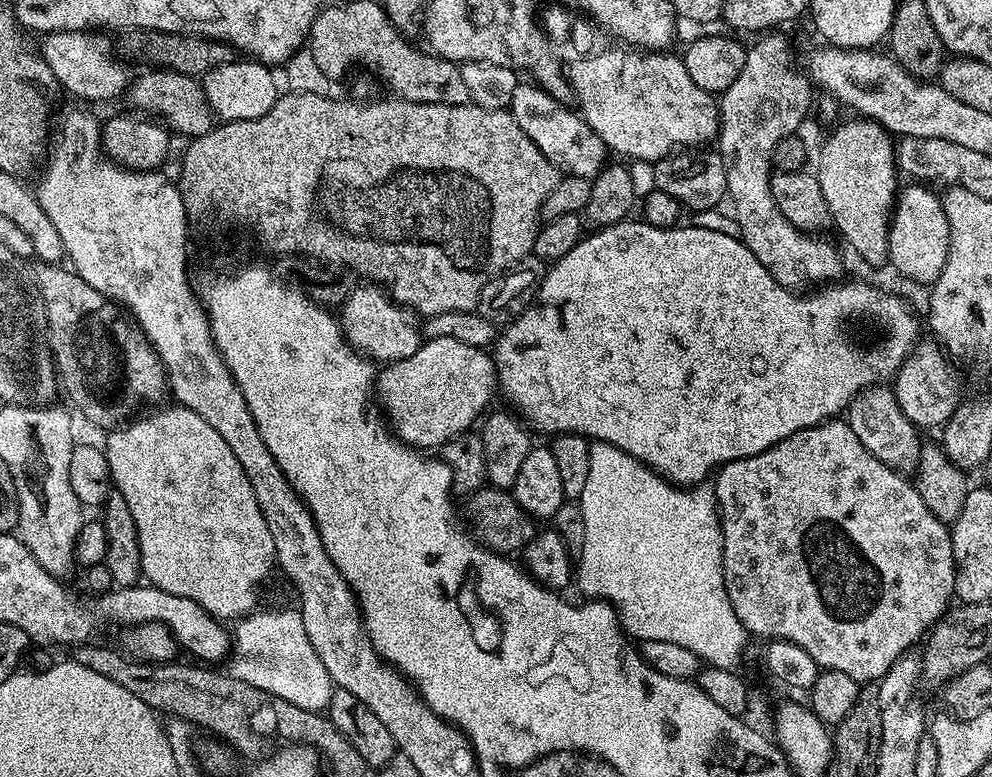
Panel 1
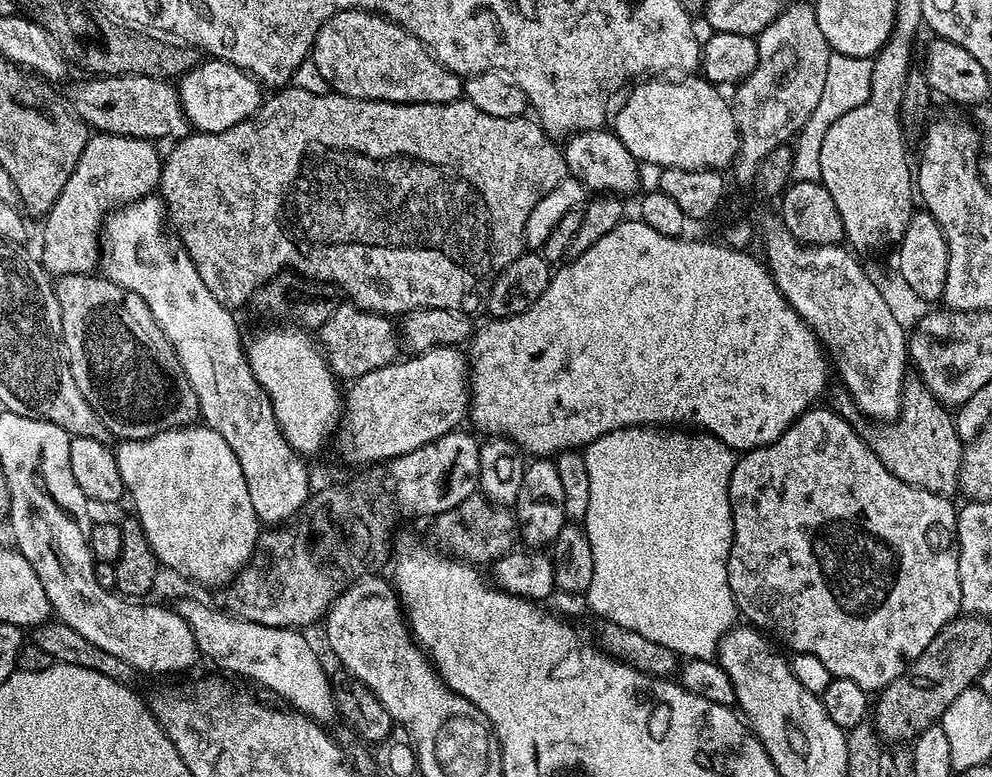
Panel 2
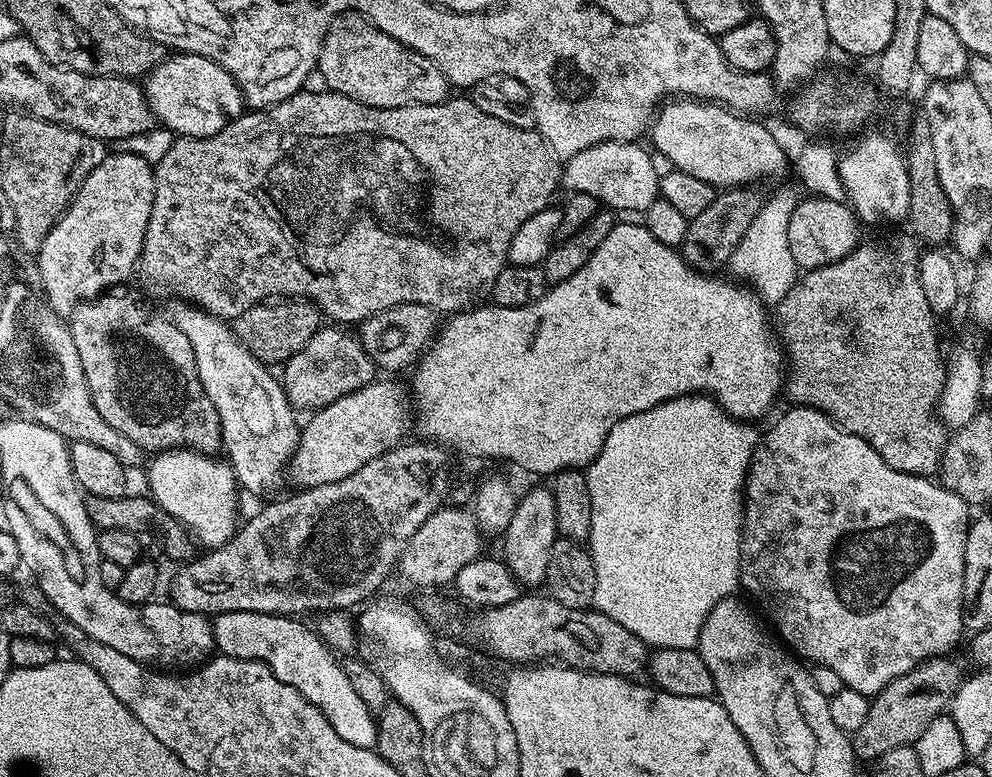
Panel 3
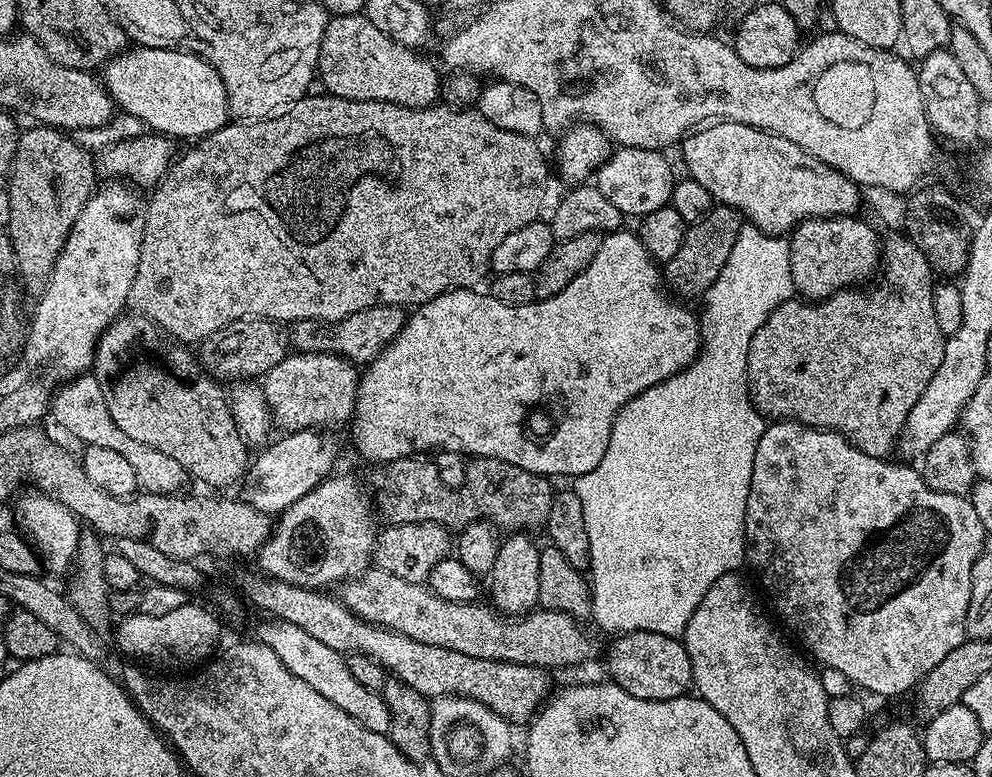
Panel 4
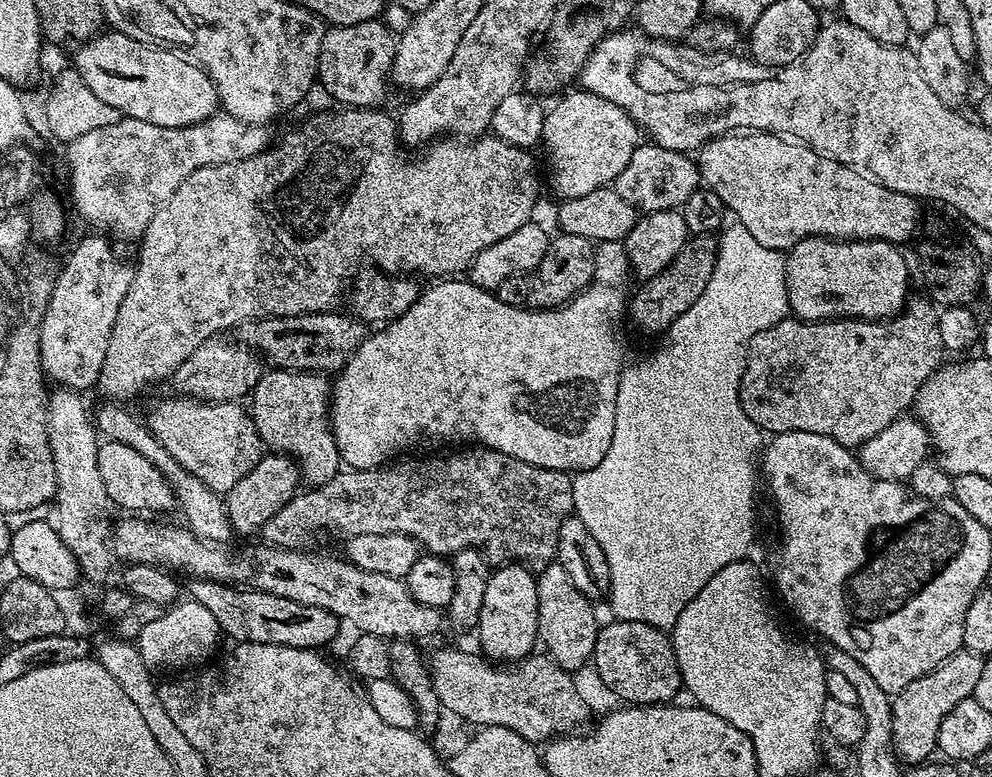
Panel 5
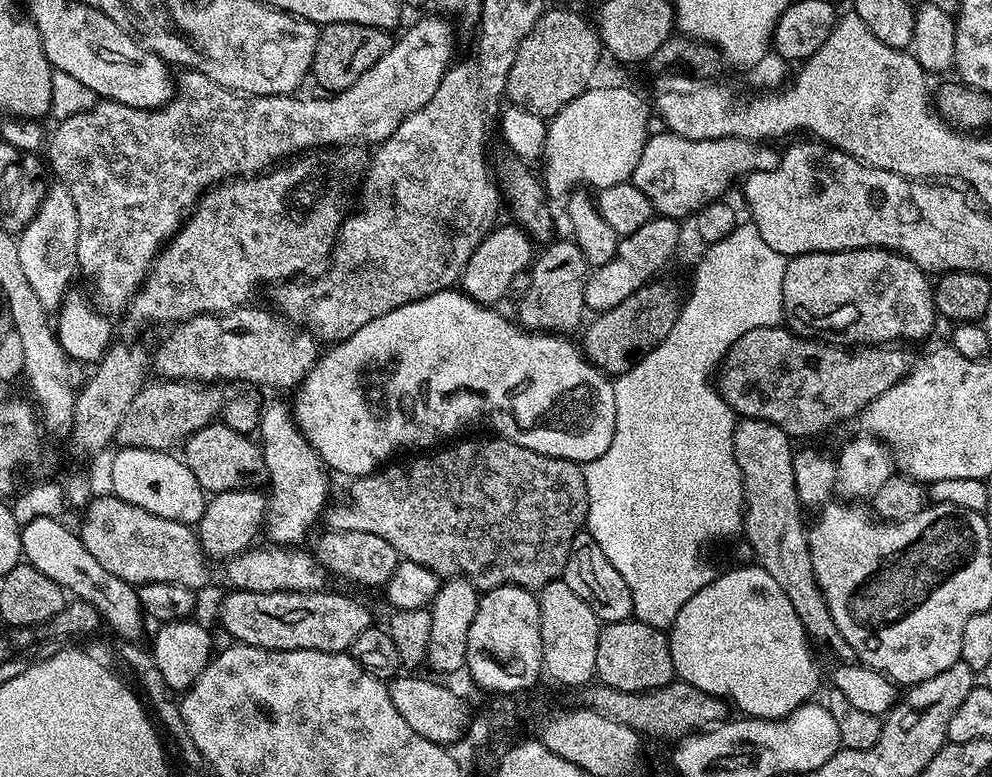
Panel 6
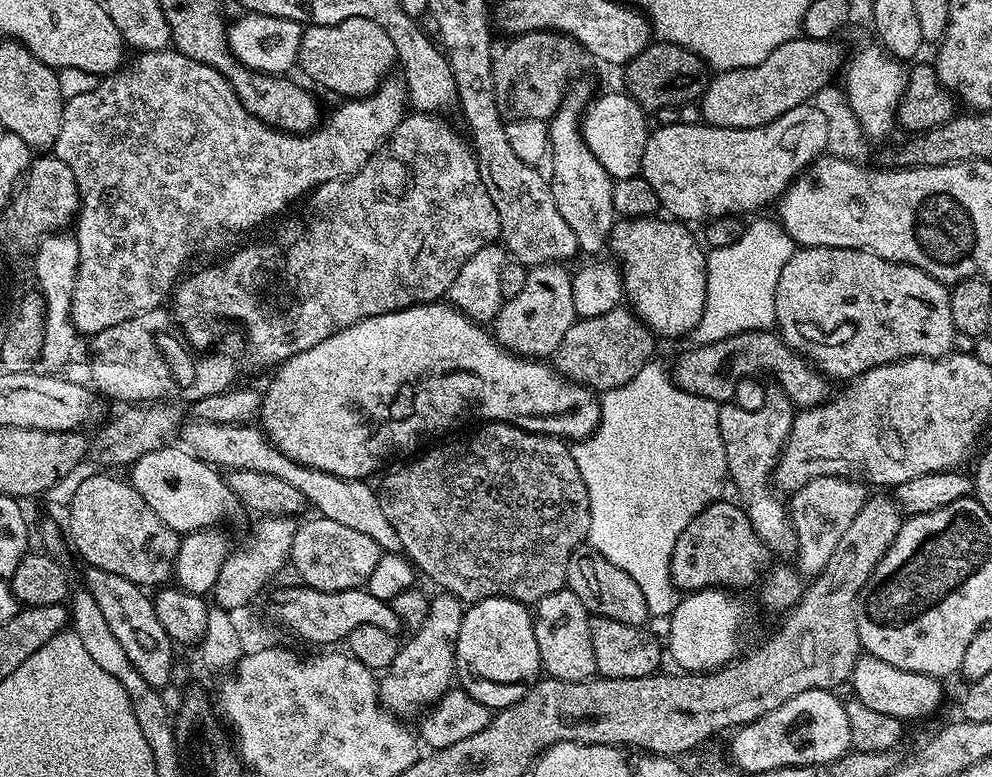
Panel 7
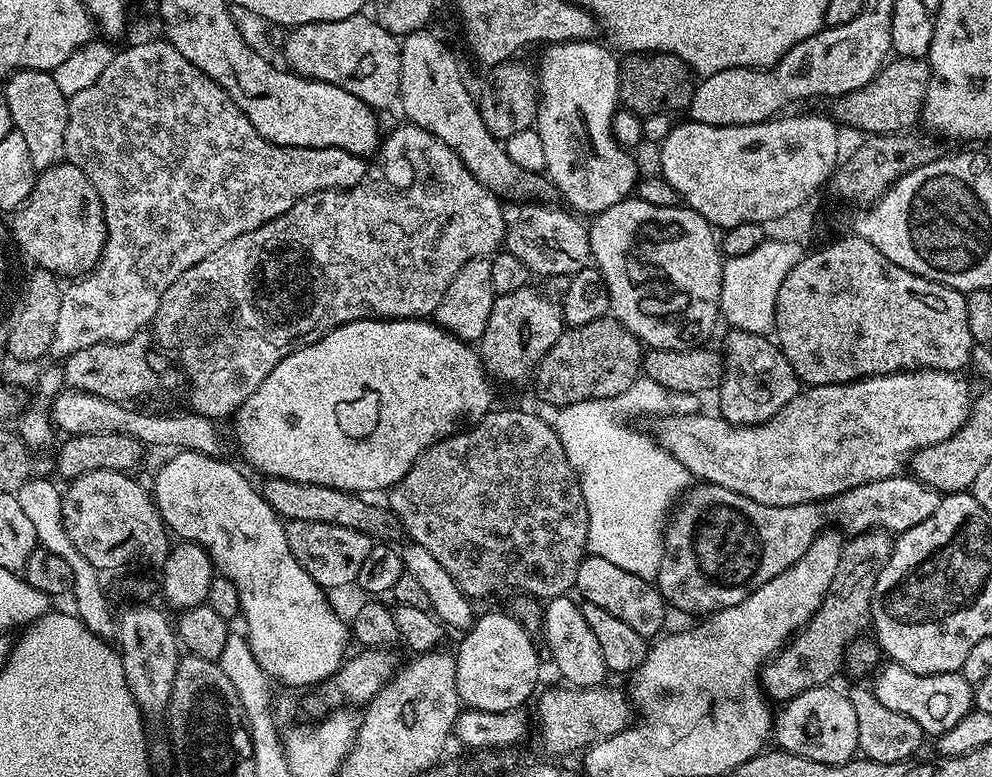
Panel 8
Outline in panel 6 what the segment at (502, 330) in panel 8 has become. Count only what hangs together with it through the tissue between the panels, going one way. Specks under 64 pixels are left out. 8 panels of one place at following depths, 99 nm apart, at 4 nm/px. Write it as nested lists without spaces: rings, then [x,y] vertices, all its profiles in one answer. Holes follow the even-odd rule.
[[[571,238],[553,239],[545,248],[548,249],[541,256],[539,253],[531,265],[530,290],[526,290],[526,294],[519,297],[518,323],[529,332],[572,334],[576,327],[581,327],[586,316],[584,287],[590,271],[590,261],[584,256],[584,249],[578,247]]]

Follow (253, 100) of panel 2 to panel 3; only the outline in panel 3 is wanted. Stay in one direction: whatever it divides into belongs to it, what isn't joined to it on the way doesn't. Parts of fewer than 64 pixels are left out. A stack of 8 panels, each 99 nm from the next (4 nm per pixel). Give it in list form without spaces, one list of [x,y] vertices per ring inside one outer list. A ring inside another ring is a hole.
[[[189,52],[169,55],[148,73],[142,87],[157,121],[177,137],[213,136],[246,111],[244,95],[232,75],[218,62]]]

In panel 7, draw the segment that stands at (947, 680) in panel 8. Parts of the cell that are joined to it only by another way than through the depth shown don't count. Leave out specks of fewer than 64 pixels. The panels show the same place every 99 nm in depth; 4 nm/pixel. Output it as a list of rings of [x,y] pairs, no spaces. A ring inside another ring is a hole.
[[[861,654],[854,662],[850,683],[854,694],[862,698],[862,702],[865,706],[870,706],[870,710],[890,714],[890,718],[898,718],[902,722],[930,715],[944,700],[944,688],[940,685],[943,683],[937,677],[898,670],[898,666],[890,666],[890,662],[882,662],[882,658],[867,654]]]

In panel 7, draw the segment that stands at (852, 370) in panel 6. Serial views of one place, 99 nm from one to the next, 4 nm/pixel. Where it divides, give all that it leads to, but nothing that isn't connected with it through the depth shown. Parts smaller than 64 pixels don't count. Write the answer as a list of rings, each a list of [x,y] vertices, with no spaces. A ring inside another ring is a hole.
[[[772,330],[762,332],[739,332],[713,344],[696,344],[670,364],[672,381],[683,392],[701,396],[707,400],[728,402],[733,399],[736,387],[747,376],[769,372],[781,384],[783,395],[797,409],[812,408],[829,399],[829,381],[824,373],[812,367],[799,352],[794,351],[784,337]]]

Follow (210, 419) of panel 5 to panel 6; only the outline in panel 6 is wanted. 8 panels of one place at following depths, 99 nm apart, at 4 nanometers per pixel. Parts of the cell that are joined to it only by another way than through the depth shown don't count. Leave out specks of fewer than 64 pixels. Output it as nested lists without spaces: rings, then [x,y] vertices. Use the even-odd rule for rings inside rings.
[[[223,422],[208,423],[184,440],[183,448],[187,471],[208,494],[246,488],[255,485],[255,480],[265,475],[259,443],[251,435],[238,433]]]

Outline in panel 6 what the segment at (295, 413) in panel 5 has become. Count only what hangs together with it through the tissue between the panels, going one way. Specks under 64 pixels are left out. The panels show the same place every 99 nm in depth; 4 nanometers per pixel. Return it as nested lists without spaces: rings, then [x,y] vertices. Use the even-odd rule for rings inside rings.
[[[272,400],[260,409],[260,422],[258,429],[258,443],[260,452],[264,456],[264,471],[266,480],[272,483],[272,492],[268,496],[268,509],[264,515],[263,531],[268,532],[267,539],[273,544],[296,546],[301,543],[300,539],[308,532],[308,527],[321,517],[322,511],[329,503],[328,476],[329,469],[326,467],[320,455],[314,450],[314,446],[300,433],[300,427],[296,424],[291,407],[280,400]]]

